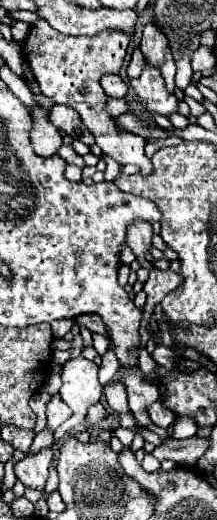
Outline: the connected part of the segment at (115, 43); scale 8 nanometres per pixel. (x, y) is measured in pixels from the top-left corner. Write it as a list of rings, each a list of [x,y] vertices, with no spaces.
[[[37,20],[31,26],[31,32],[23,44],[23,56],[33,68],[35,80],[43,92],[43,96],[51,98],[55,104],[65,104],[79,112],[83,124],[93,132],[97,146],[105,156],[113,158],[119,166],[135,164],[141,168],[141,174],[149,174],[151,160],[145,156],[145,138],[119,130],[113,118],[105,112],[105,92],[99,84],[103,74],[119,72],[127,54],[131,38],[127,34],[105,30],[97,36],[65,36],[53,30],[45,20]]]

